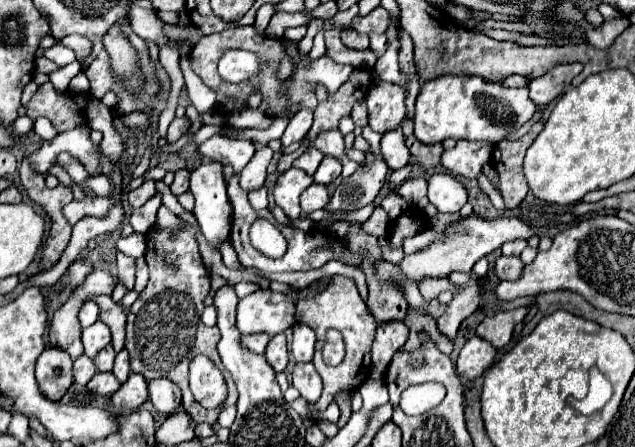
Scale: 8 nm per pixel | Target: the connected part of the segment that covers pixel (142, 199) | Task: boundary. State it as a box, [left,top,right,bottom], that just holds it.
[129,180,155,208]

